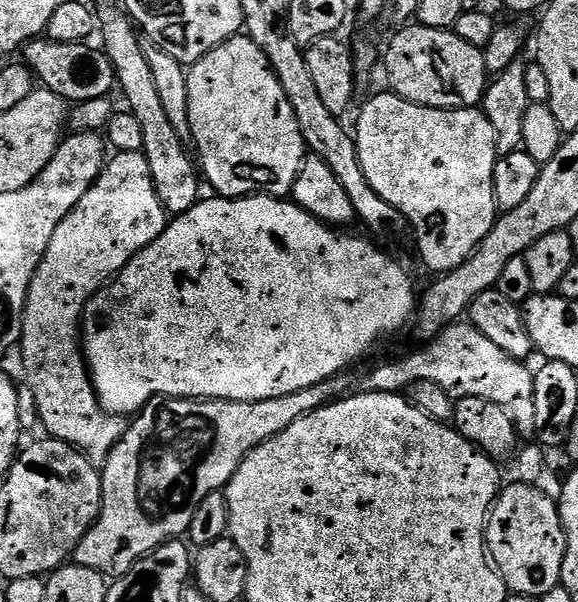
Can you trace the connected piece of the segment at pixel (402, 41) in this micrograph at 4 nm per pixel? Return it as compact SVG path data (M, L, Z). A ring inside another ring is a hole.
M419 24L400 30L388 46L388 55L382 62L388 65L388 82L393 91L407 102L419 106L429 106L439 110L463 110L476 108L484 101L484 91L488 89L490 75L484 63L484 52L479 46L466 44L452 30L435 30Z

